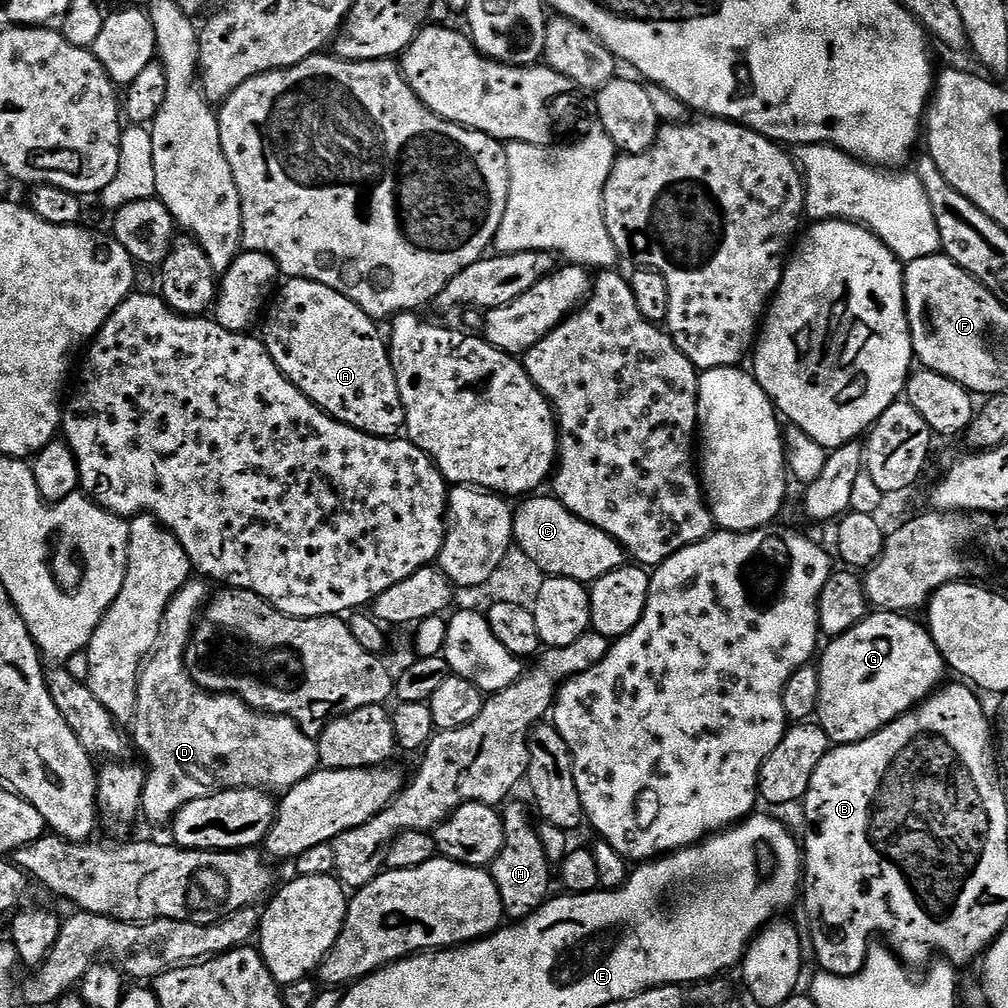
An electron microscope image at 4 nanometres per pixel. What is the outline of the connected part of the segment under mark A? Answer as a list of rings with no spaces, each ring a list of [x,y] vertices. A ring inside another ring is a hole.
[[[295,278],[284,282],[280,288],[280,297],[272,304],[272,309],[267,309],[266,315],[263,317],[264,333],[262,339],[266,350],[270,354],[270,358],[274,358],[274,362],[278,366],[278,370],[282,370],[282,374],[286,374],[286,378],[290,378],[290,382],[294,382],[294,386],[298,386],[298,390],[302,390],[302,394],[306,398],[310,398],[322,411],[333,416],[338,422],[342,422],[351,428],[362,430],[371,436],[383,436],[385,438],[396,438],[401,435],[404,428],[404,407],[402,406],[402,398],[398,394],[398,382],[394,378],[394,370],[392,369],[392,359],[388,356],[388,346],[385,337],[380,337],[377,321],[371,320],[363,310],[354,302],[350,302],[350,298],[346,298],[342,294],[338,294],[338,290],[330,290],[330,286],[322,286],[313,280],[297,280]]]

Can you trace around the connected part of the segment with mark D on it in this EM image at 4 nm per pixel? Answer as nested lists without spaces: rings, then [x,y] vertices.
[[[192,578],[180,587],[178,594],[174,594],[164,615],[160,642],[140,670],[136,717],[130,722],[130,735],[133,745],[144,755],[146,775],[140,811],[143,819],[148,819],[152,824],[171,825],[176,812],[187,803],[212,796],[216,792],[230,791],[232,788],[287,790],[317,771],[320,764],[316,741],[302,734],[300,727],[288,716],[270,716],[266,712],[257,712],[239,696],[208,692],[196,685],[188,673],[184,655],[202,609],[209,599],[207,586],[203,579]]]

